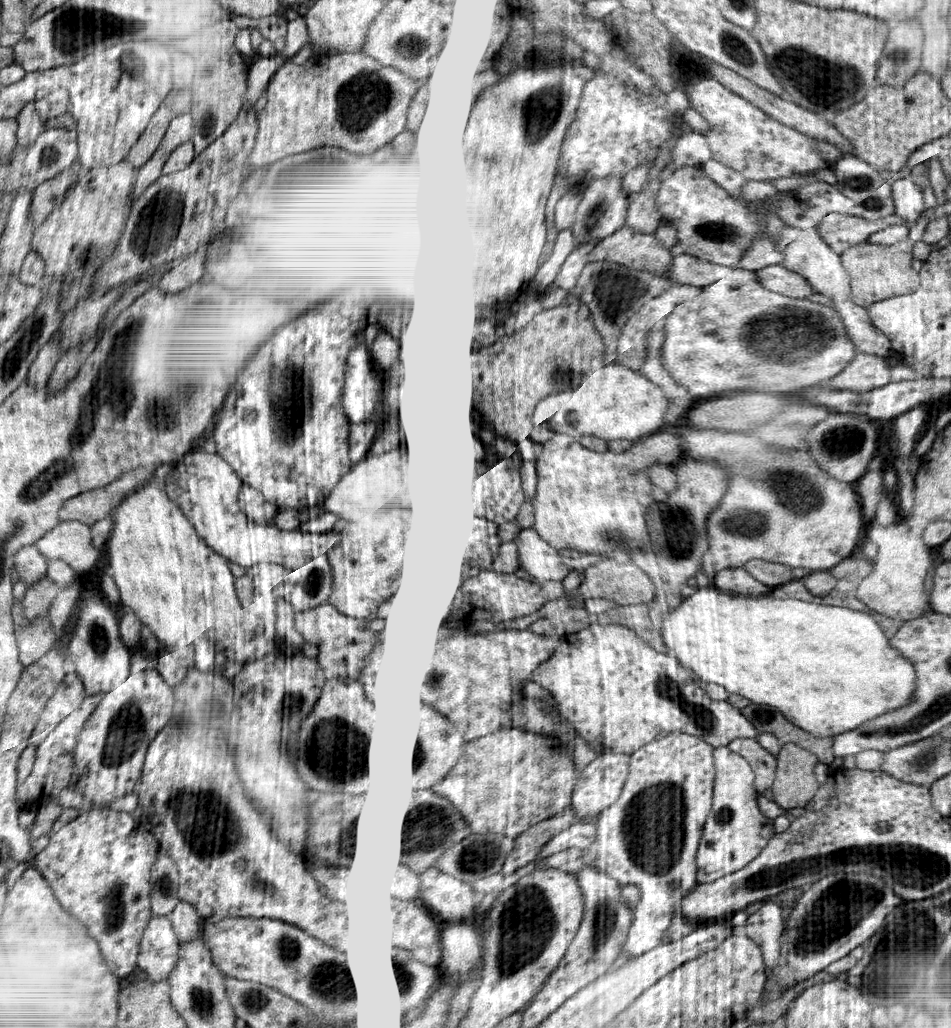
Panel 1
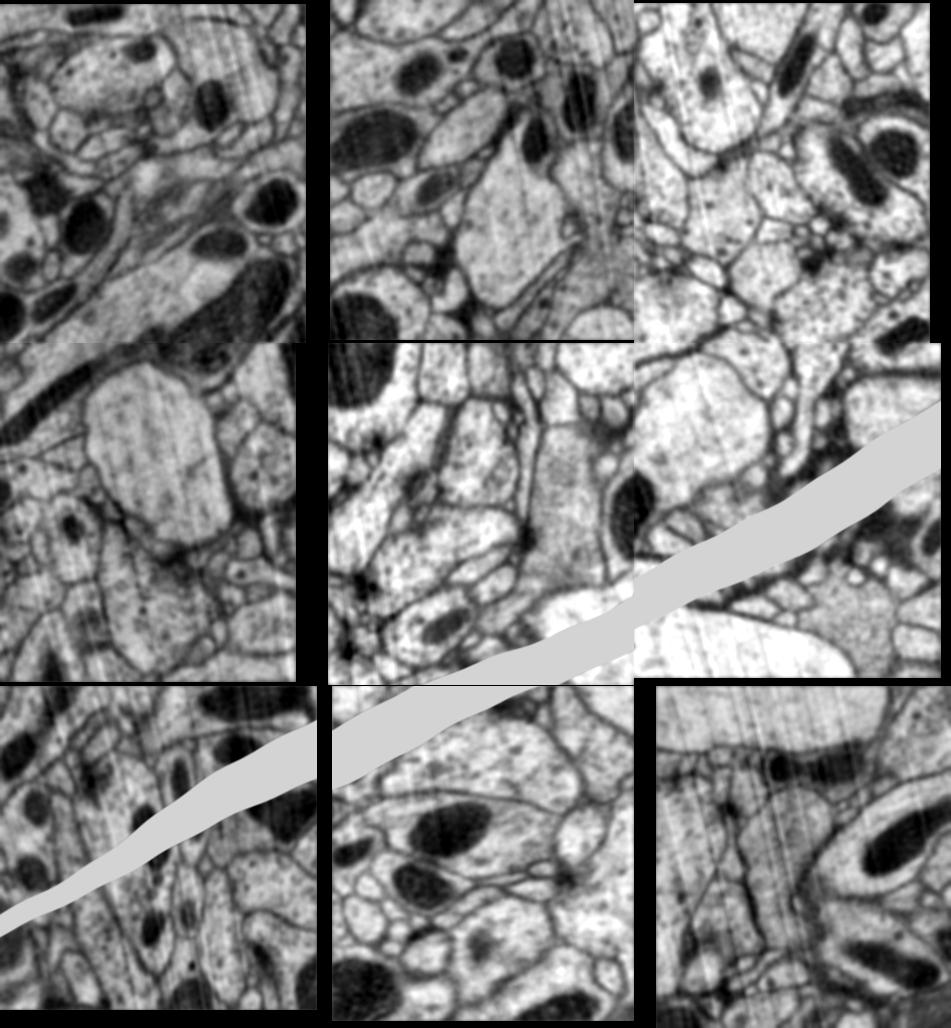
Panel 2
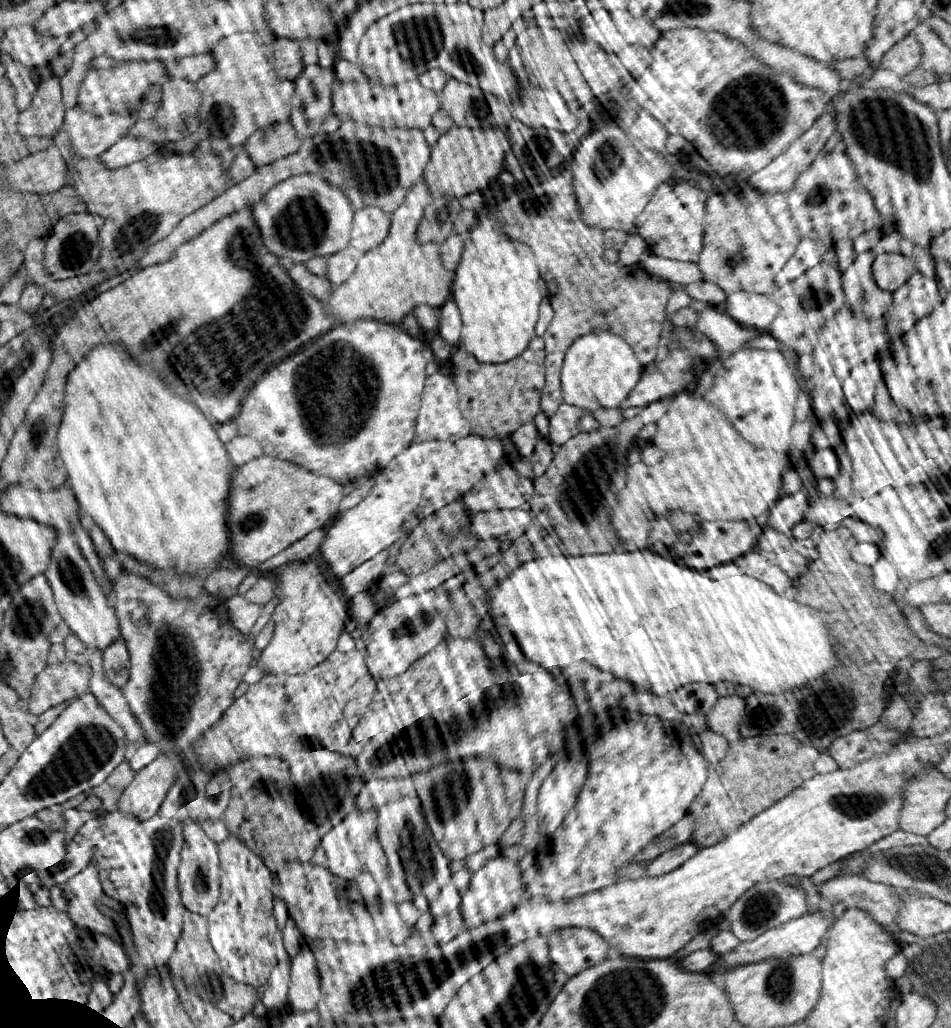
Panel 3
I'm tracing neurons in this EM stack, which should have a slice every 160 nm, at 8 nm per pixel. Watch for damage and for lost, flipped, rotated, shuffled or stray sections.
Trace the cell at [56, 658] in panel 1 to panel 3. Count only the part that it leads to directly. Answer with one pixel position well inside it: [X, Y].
[61, 683]

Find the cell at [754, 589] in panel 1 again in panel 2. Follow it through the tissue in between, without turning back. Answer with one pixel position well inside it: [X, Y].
[663, 542]

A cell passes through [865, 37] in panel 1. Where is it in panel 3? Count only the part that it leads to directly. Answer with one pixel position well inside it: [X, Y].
[833, 20]

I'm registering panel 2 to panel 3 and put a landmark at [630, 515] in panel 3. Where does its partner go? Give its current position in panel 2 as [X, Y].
[633, 514]

